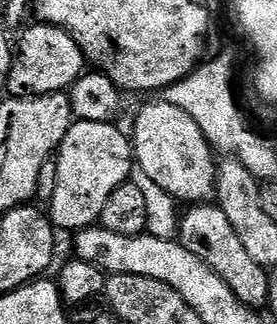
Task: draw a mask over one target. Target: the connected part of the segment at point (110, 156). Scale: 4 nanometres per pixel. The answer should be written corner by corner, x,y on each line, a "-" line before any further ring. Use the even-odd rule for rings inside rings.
74,120
73,125
67,131
67,135
63,139
61,148
57,150
55,154
55,165
57,161
57,178
53,181
53,198
49,201
49,206
47,206
47,212
49,215
49,220
53,222
54,226
58,230
61,229
73,229
72,231
80,231
82,229
89,228
90,225
96,225
100,222
103,211
107,207
107,199
111,199
111,195
118,189
119,186
126,184
130,180
129,172
134,172
135,169
135,158
133,155
133,146
131,144
130,138
125,137
123,134
117,130
118,126
113,123
91,123
90,121
79,121

